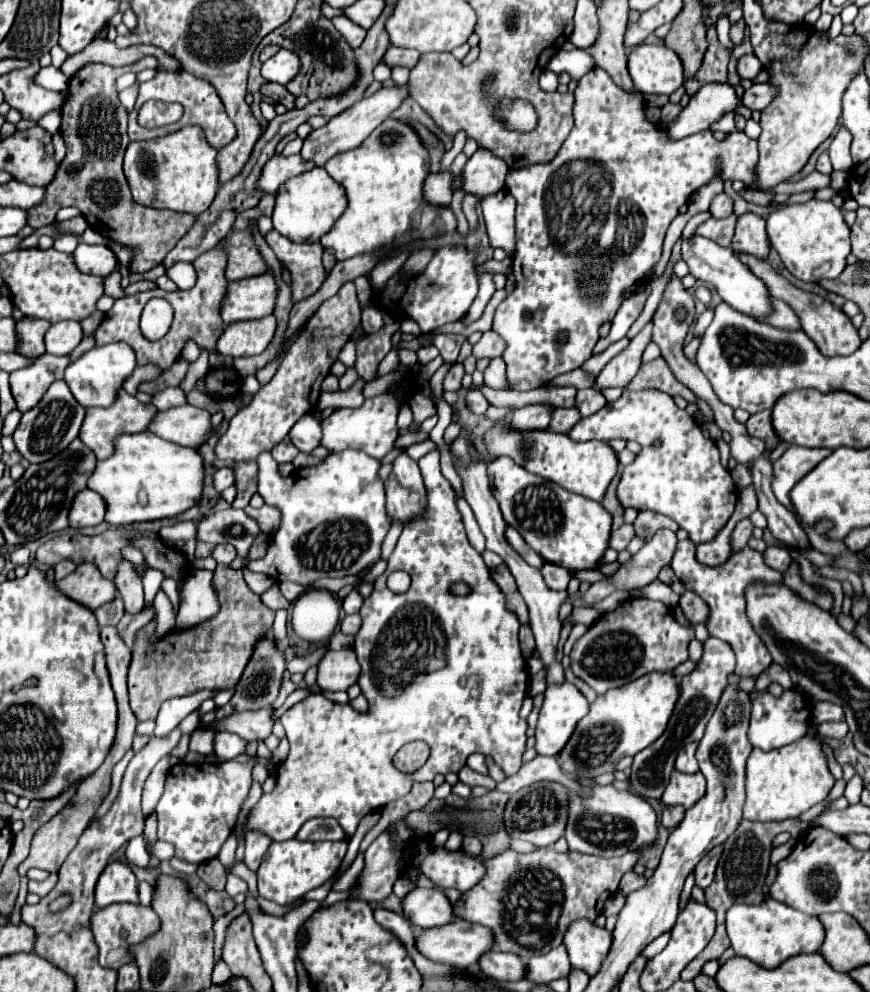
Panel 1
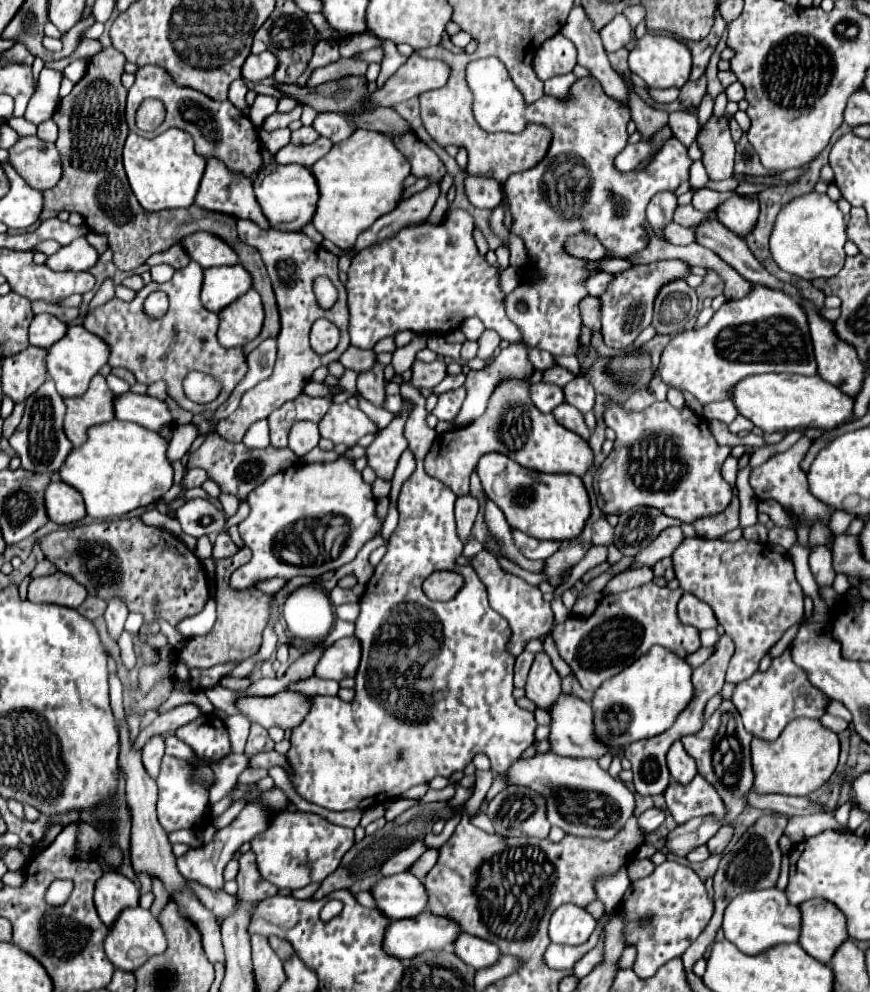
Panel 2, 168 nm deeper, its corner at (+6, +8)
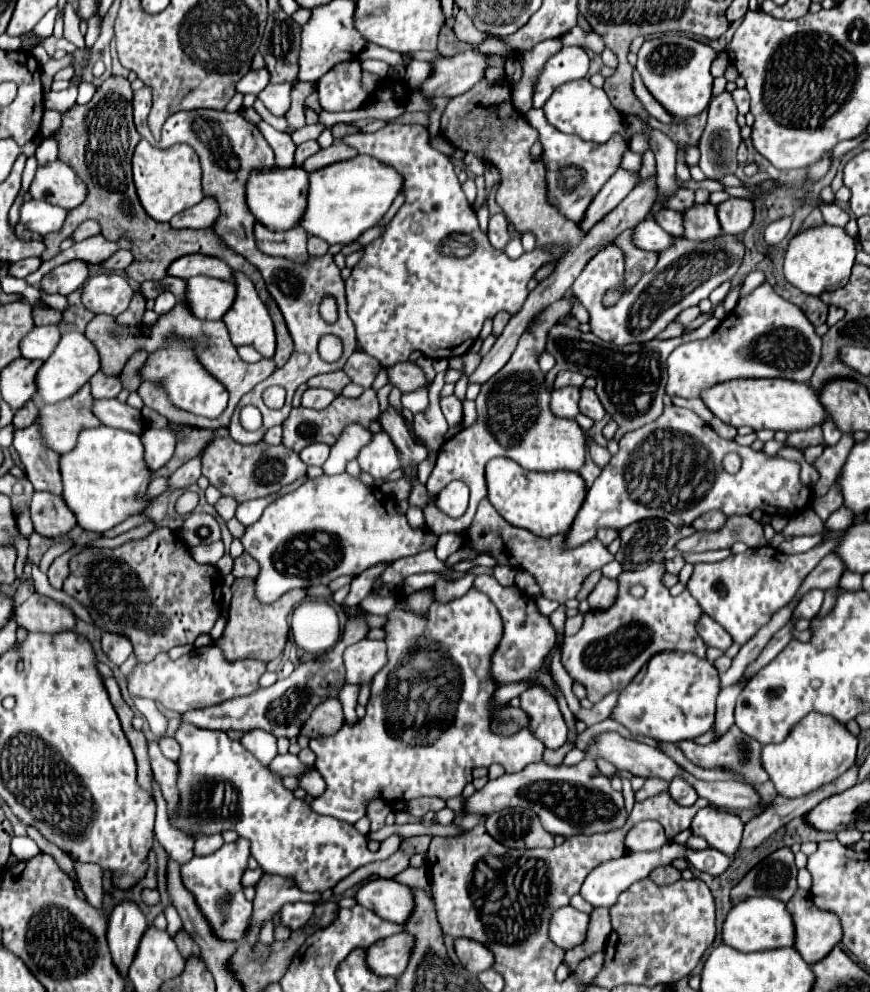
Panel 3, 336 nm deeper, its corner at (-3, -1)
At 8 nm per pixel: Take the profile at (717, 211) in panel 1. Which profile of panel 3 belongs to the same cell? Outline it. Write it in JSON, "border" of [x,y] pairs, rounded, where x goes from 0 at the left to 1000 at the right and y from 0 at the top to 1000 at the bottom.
{"border":[[[831,92],[829,96],[820,98],[815,104],[815,122],[813,128],[808,132],[808,138],[803,142],[803,150],[806,150],[806,162],[803,168],[806,172],[815,178],[815,180],[829,180],[838,174],[845,174],[847,170],[847,148],[852,144],[852,136],[849,136],[849,126],[847,126],[847,108],[840,100],[838,92]]]}

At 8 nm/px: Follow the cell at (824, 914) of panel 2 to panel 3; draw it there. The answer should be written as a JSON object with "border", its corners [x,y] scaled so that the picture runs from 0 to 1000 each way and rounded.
{"border":[[[918,896],[905,910],[911,922],[914,934],[914,959],[925,967],[925,971],[939,971],[967,949],[967,930],[962,922],[953,918],[941,918],[930,900]]]}

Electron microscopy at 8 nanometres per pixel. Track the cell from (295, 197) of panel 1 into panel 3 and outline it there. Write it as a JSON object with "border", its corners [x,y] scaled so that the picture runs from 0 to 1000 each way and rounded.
{"border":[[[309,168],[309,170],[295,170],[291,172],[291,176],[286,176],[282,186],[282,201],[286,213],[300,227],[309,229],[311,233],[330,233],[344,227],[344,221],[353,209],[353,191],[355,191],[353,172],[344,168],[332,170]]]}

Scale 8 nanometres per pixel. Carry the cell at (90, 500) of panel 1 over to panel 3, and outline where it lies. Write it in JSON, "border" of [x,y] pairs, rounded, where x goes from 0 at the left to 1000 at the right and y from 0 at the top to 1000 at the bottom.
{"border":[[[38,497],[36,523],[40,537],[52,541],[77,539],[89,529],[86,519],[79,515],[75,505],[56,497]]]}

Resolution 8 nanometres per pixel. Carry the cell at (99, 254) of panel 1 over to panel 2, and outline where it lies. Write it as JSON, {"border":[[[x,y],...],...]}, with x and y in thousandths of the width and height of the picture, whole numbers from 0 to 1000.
{"border":[[[90,240],[78,248],[71,248],[64,256],[60,256],[53,262],[53,268],[57,268],[64,274],[71,274],[71,272],[92,274],[92,272],[103,272],[110,264],[113,264],[110,250],[103,248],[99,240]]]}

